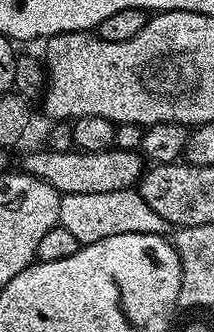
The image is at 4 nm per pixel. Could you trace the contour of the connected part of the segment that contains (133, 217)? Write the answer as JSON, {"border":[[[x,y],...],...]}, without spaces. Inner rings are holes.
{"border":[[[136,188],[123,191],[103,191],[103,195],[71,195],[62,196],[59,203],[59,224],[67,227],[71,235],[81,245],[90,245],[99,239],[107,239],[107,235],[131,235],[142,233],[143,235],[166,236],[171,226],[163,215],[151,211],[147,203],[141,198]]]}

